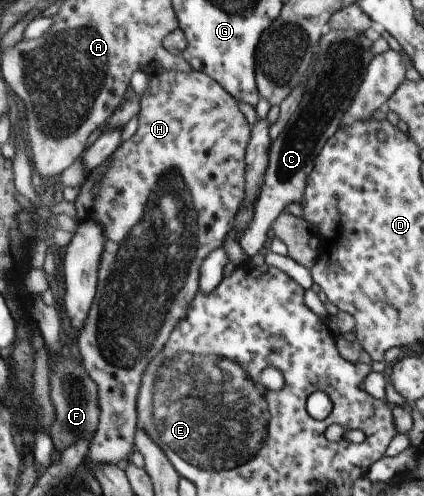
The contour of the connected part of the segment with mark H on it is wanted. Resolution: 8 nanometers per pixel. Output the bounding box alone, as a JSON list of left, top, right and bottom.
[77,70,250,475]

